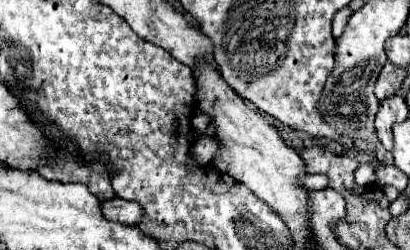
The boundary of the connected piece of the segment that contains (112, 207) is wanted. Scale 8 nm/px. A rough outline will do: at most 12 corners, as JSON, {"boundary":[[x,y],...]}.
{"boundary":[[109,199],[109,221],[137,225],[145,211],[137,201]]}

